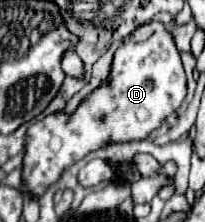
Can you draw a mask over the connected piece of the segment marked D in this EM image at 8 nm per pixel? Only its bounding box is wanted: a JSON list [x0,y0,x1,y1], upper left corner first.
[22,21,186,197]

